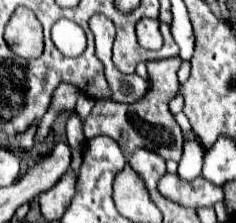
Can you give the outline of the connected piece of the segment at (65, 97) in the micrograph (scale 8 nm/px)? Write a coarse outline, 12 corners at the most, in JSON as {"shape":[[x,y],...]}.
{"shape":[[59,83],[49,111],[37,125],[35,141],[49,135],[53,121],[63,111],[73,111],[77,87]]}

